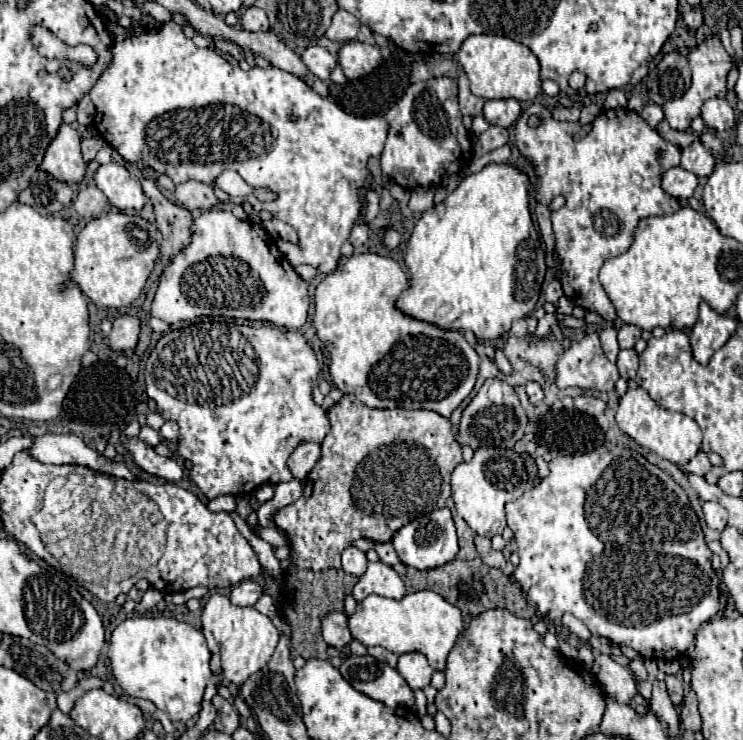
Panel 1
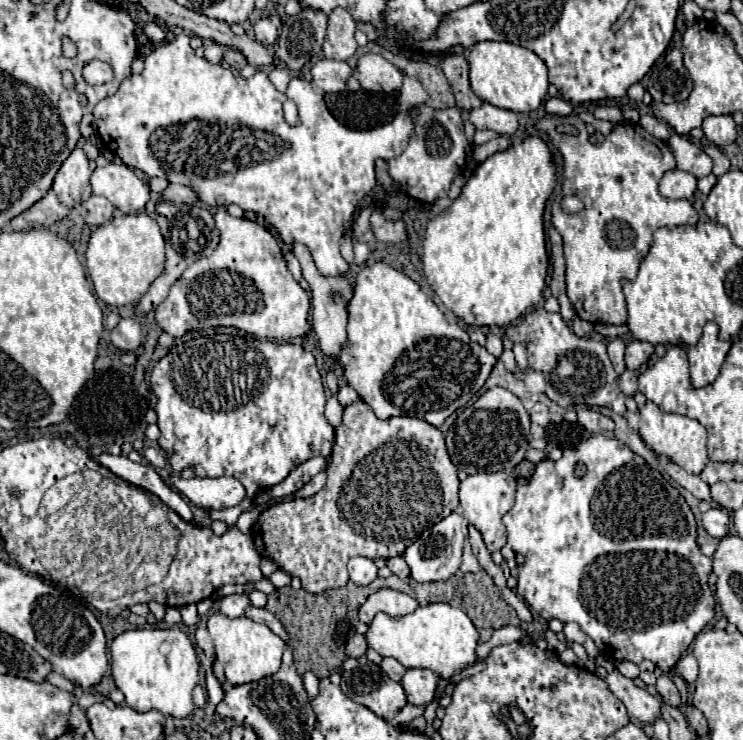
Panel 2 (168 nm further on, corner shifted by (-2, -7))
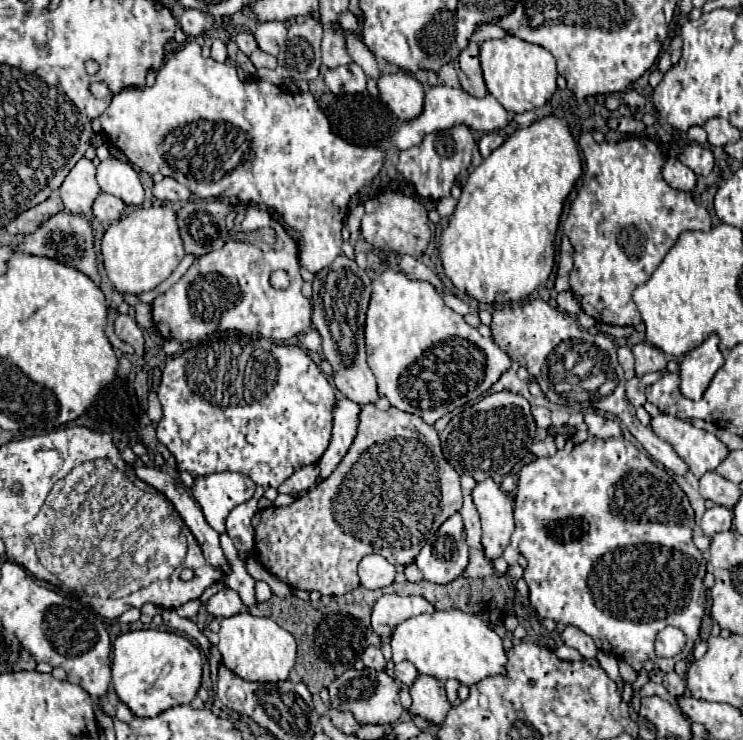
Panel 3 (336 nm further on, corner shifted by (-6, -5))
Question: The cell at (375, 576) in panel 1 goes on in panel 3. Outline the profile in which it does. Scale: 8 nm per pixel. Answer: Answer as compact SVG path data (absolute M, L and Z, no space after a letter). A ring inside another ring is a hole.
M386 594L376 600L372 610L372 630L378 636L390 636L392 626L404 618L412 618L422 612L432 612L434 606L422 596L398 596Z

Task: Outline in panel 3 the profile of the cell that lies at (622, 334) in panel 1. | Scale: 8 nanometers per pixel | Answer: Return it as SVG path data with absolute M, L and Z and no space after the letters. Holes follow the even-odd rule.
M636 344L632 352L636 358L636 376L644 376L646 372L658 372L666 368L666 356L652 344Z

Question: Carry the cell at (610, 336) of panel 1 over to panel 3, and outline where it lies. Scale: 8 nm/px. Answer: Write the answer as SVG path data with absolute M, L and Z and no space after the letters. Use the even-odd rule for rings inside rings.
M620 346L618 348L618 362L620 366L624 368L626 372L626 378L634 378L634 356L632 356L632 350L628 346Z

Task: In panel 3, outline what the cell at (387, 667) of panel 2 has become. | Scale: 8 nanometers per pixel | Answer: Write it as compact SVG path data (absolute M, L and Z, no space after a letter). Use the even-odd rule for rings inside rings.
M400 662L400 664L394 664L394 676L396 676L398 682L402 682L406 686L412 686L412 682L418 676L418 670L410 662Z

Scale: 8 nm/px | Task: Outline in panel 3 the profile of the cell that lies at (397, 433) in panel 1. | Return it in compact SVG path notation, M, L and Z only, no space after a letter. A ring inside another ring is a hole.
M362 406L360 410L360 424L358 424L358 434L348 450L348 454L342 458L342 462L338 464L338 468L332 472L330 478L326 478L324 482L318 482L312 490L308 490L308 494L302 494L298 496L290 506L270 506L266 510L260 510L254 518L252 518L252 526L256 530L256 560L266 568L270 570L274 576L278 576L282 582L294 586L294 588L300 588L300 590L306 590L306 592L320 592L322 596L340 596L340 594L346 594L350 590L354 590L360 582L358 582L358 574L356 574L356 568L358 568L358 562L366 556L366 554L382 554L390 564L412 564L414 558L418 556L418 552L422 550L424 542L434 536L434 532L440 528L440 524L444 520L448 520L454 512L458 512L462 508L462 490L460 490L460 476L458 472L448 464L448 460L444 458L442 454L442 448L440 448L440 438L438 438L438 432L434 426L426 424L420 416L416 414L408 414L408 412L400 412L396 408L388 408L386 412L378 410L376 406Z

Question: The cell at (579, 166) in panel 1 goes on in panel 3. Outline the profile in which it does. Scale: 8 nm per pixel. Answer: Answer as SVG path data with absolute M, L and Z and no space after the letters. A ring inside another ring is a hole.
M588 130L580 132L578 146L584 154L584 174L576 198L570 204L570 212L562 224L562 232L570 238L574 246L574 268L570 272L570 286L574 298L580 302L582 310L596 322L616 324L616 326L636 326L640 324L640 314L632 302L632 290L646 282L662 262L664 254L676 242L678 234L684 230L708 230L712 218L704 206L698 206L688 192L672 190L662 178L662 166L666 154L660 142L648 136L646 140L626 138L616 144L594 142Z

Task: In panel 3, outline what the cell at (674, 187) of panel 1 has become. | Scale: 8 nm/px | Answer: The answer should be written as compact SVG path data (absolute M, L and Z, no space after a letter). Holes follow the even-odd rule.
M668 158L662 170L664 180L668 182L668 186L682 190L682 192L692 192L696 186L696 174L684 166L682 162L678 162L676 158Z

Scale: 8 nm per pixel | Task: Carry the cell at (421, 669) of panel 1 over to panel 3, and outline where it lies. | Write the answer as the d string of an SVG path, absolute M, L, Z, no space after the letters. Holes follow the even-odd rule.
M420 674L410 686L410 696L412 696L412 712L420 714L422 718L434 724L440 724L450 708L450 702L446 700L444 692L444 682L434 676Z

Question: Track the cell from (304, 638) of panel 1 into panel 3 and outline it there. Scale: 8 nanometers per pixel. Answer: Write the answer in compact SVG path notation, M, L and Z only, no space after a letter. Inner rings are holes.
M358 586L354 592L344 596L320 598L320 606L316 606L312 600L300 600L296 596L272 596L268 602L252 606L252 614L274 620L294 636L298 644L298 658L290 670L290 680L304 682L312 694L318 694L322 688L330 686L332 680L344 674L344 670L354 668L364 646L380 646L380 638L370 628L372 606L382 596L376 592L378 590L366 590Z

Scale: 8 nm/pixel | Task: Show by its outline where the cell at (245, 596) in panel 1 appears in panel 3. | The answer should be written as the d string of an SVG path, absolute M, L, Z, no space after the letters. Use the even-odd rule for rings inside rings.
M224 588L206 602L206 610L216 618L228 618L244 612L244 604L240 594L236 594L236 590Z

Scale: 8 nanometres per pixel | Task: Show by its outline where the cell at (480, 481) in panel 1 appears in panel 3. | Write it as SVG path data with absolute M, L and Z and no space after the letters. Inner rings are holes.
M492 478L478 482L472 490L472 500L482 520L482 546L488 558L502 556L504 548L510 544L514 532L512 518L512 498L500 488Z

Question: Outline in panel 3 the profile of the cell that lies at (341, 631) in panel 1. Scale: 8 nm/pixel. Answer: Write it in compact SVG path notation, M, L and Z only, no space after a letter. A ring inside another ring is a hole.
M368 646L362 652L362 662L364 662L364 666L374 668L374 670L384 670L384 666L386 666L386 660L384 660L380 648L376 648L376 646Z

